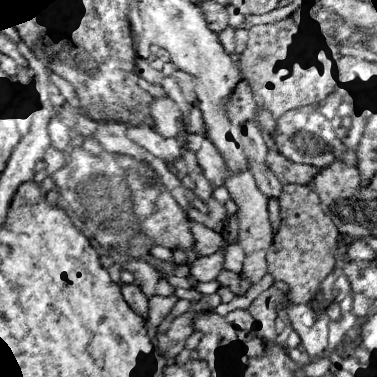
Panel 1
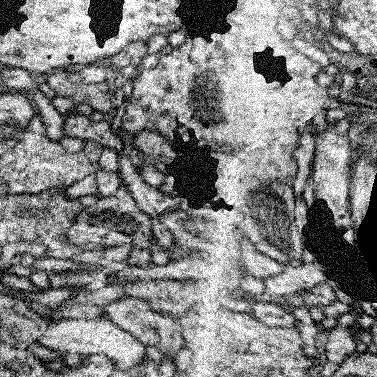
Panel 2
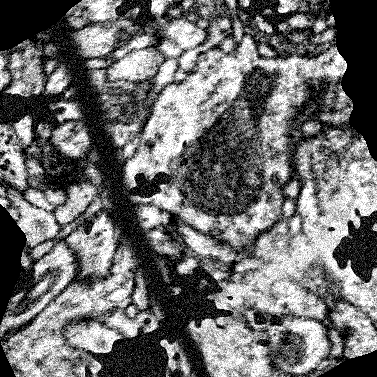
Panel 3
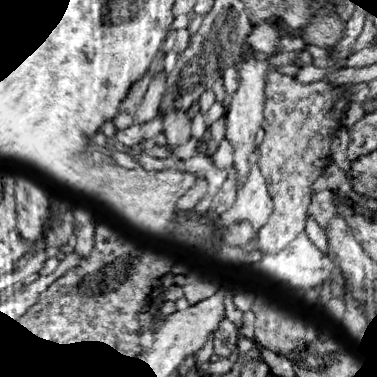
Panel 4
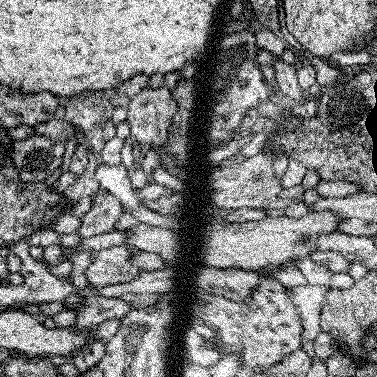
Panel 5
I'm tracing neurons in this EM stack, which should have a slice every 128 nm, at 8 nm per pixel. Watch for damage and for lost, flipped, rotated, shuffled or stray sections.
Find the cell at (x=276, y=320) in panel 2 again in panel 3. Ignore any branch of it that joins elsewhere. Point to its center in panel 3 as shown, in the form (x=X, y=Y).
(x=71, y=139)

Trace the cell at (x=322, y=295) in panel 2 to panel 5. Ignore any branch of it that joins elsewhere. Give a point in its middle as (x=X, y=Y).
(x=290, y=278)

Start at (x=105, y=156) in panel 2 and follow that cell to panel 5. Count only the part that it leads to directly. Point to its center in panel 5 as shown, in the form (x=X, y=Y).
(x=111, y=152)

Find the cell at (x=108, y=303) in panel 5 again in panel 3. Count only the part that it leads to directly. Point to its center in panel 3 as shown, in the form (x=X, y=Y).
(x=140, y=297)

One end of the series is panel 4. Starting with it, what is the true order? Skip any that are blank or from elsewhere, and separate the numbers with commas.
4, 1, 5, 3, 2

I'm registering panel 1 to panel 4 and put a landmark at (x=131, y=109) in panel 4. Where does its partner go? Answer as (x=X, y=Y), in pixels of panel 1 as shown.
(x=140, y=299)

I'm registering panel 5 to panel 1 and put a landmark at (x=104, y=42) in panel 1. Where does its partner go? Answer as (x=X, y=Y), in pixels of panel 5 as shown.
(x=332, y=165)

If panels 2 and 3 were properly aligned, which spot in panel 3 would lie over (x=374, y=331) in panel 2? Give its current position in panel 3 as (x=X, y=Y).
(x=29, y=52)

